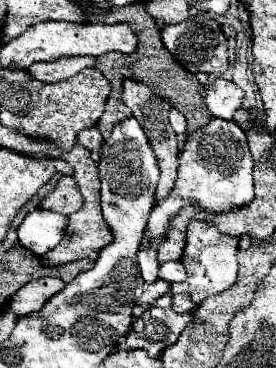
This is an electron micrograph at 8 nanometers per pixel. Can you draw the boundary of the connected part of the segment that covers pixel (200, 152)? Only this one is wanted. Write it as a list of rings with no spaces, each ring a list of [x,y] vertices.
[[[214,118],[198,130],[194,136],[190,136],[180,154],[178,154],[178,178],[170,192],[170,196],[154,206],[150,220],[146,224],[146,238],[148,246],[140,246],[138,250],[138,264],[144,282],[156,282],[160,272],[158,262],[158,246],[168,238],[170,222],[172,218],[184,208],[184,206],[200,206],[206,212],[222,214],[230,212],[234,208],[244,208],[254,200],[254,184],[252,184],[252,156],[248,150],[246,132],[232,120]]]

